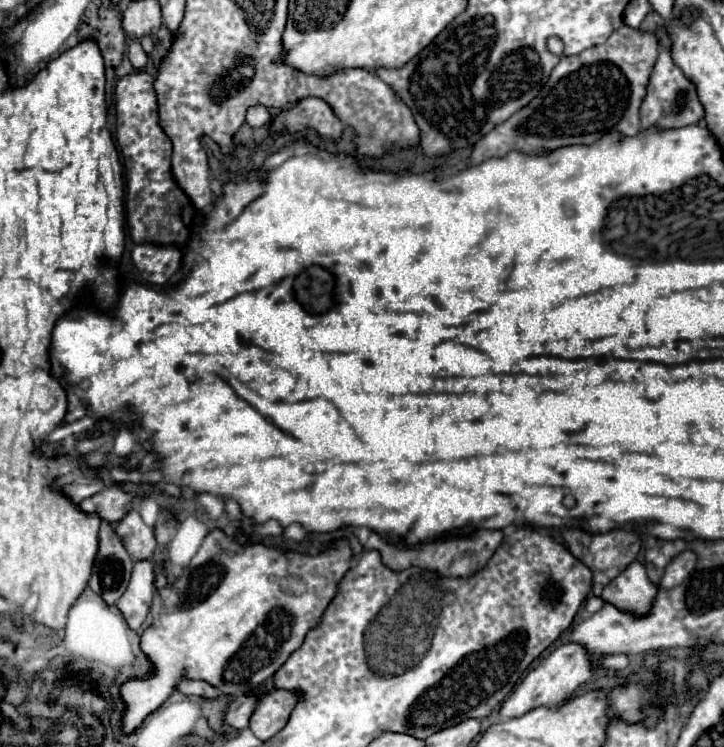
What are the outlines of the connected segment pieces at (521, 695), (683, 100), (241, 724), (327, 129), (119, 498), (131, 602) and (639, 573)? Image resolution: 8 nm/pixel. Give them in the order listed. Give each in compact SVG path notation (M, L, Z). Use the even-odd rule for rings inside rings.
M566 643L562 647L558 647L556 651L552 651L540 667L532 669L522 683L514 689L514 693L502 703L500 707L500 717L502 719L514 719L514 717L522 717L524 713L536 709L536 707L558 707L562 705L572 693L574 689L578 689L584 681L590 679L592 675L592 663L590 657L586 655L586 649L582 645L576 643Z
M658 29L658 39L660 39L660 57L654 65L654 71L650 75L648 87L646 87L646 97L644 103L640 107L640 121L642 127L662 127L662 129L676 129L676 127L686 127L686 125L694 125L704 117L702 111L702 103L694 91L694 85L682 75L682 71L678 71L678 67L674 67L672 59L670 59L670 39L666 35L666 29Z
M240 695L228 707L228 711L224 715L224 723L228 727L238 729L238 731L246 729L248 727L248 719L250 719L250 711L254 711L254 703L256 703L254 695L250 695L250 697L248 695Z
M306 97L296 107L280 113L272 123L272 133L286 127L288 131L302 131L304 127L314 127L318 133L338 139L344 125L334 115L332 107L320 97Z
M104 487L102 491L98 491L96 495L84 499L78 509L86 515L98 515L102 521L116 525L130 509L132 503L132 495L120 491L118 487Z
M136 561L128 589L116 601L116 607L120 609L132 631L136 631L144 623L152 603L152 593L154 593L154 563Z
M632 563L618 575L618 579L612 579L604 591L602 599L610 605L616 605L620 611L628 611L632 615L648 615L652 609L652 603L656 599L658 585L654 585L646 569L640 563Z

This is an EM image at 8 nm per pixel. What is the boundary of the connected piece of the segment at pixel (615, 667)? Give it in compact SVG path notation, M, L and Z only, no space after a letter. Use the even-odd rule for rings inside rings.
M606 655L606 659L602 659L602 667L612 669L612 671L622 671L628 667L627 655Z

